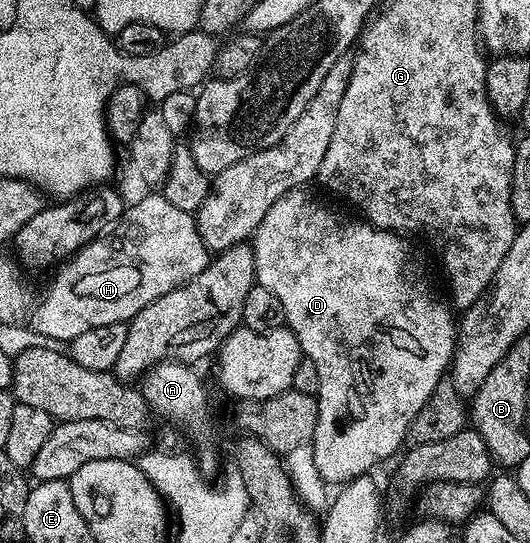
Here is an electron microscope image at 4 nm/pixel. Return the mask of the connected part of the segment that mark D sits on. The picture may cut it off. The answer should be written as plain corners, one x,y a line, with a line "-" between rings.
296,189
285,193
275,202
273,209
265,213
265,221
261,221
253,236
255,277
258,286
269,289
277,297
277,301
281,301
287,318
286,326
290,327
297,337
304,356
311,359
313,365
317,365
317,374
321,376
321,389
317,396
319,401
317,429
313,433
310,444
315,448
317,469
321,473
323,482
328,485
342,485
359,475
368,474
372,470
370,467
385,462
399,446
403,447
407,443
407,430
413,417
421,413
421,405
429,401
429,393
433,393
433,389
437,389
437,385
448,374
451,358
455,355
457,338
457,323
454,318
451,320
452,308
435,296
434,289
427,284
426,277
419,272
419,267
415,264
410,249
407,248
408,240
402,234
374,227
362,218
354,218
343,219
341,212
318,203
307,189

